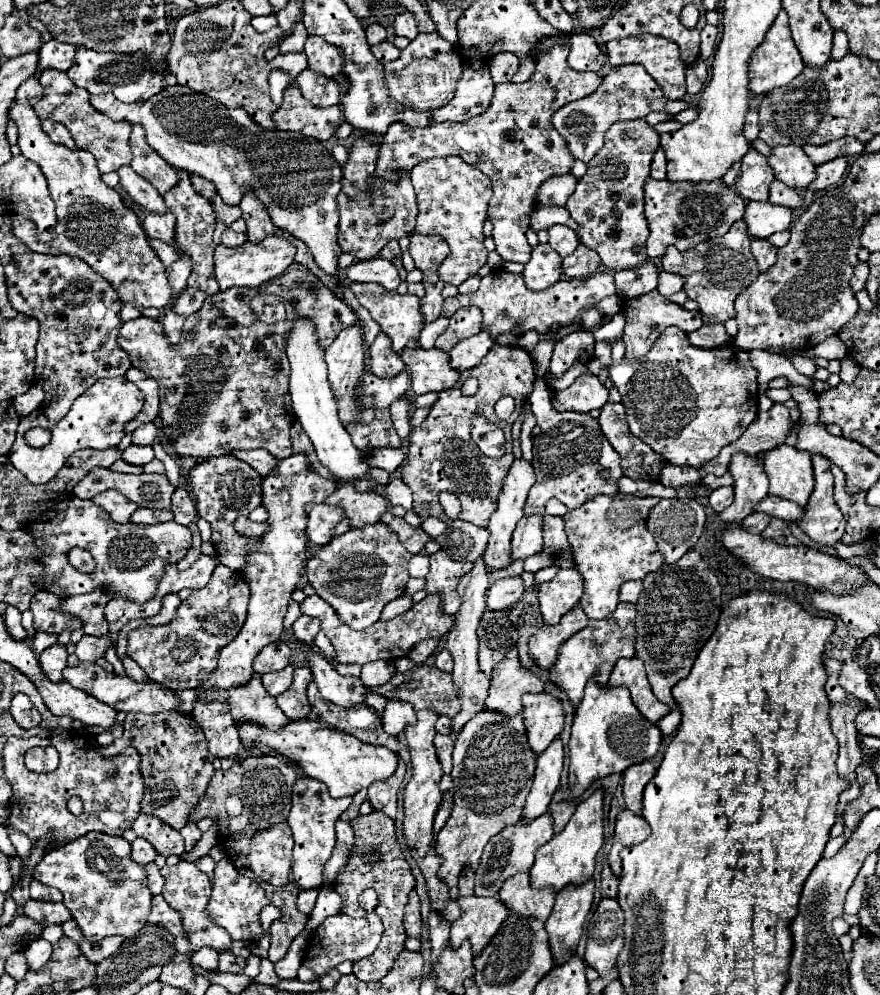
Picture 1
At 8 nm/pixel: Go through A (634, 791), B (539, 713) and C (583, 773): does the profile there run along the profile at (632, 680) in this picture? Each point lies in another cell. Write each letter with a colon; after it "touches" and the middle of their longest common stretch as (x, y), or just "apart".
A: apart
B: apart
C: touches (633, 702)

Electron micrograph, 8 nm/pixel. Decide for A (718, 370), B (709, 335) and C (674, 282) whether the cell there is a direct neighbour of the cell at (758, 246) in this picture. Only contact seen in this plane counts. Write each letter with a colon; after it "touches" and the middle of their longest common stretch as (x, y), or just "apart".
A: apart
B: apart
C: apart

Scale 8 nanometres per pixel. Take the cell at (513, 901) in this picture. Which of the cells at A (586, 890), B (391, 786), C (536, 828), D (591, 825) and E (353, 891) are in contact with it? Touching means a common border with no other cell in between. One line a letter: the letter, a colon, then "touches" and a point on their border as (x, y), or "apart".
A: touches (552, 907)
B: apart
C: touches (508, 879)
D: touches (541, 886)
E: apart

